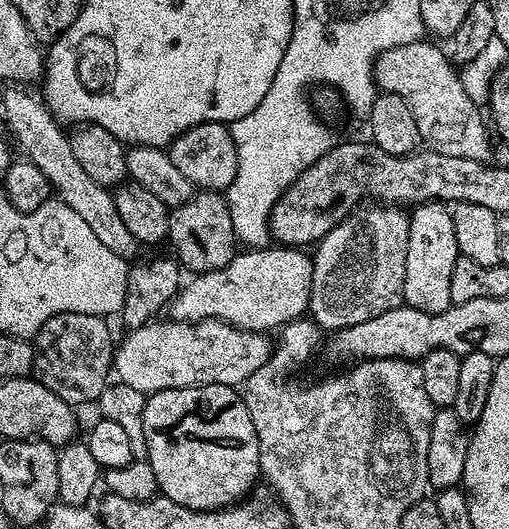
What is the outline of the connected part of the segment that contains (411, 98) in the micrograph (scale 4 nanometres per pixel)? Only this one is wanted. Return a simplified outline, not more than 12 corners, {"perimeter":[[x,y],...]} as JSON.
{"perimeter":[[422,39],[373,62],[439,155],[488,162],[486,118],[450,54]]}

